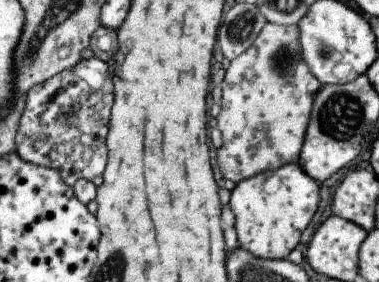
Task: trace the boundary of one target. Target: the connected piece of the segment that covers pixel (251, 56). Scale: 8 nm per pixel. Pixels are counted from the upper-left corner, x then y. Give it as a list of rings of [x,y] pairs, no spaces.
[[[266,24],[246,52],[236,56],[219,84],[220,110],[215,117],[221,137],[218,170],[237,183],[258,173],[296,162],[311,104],[321,84],[310,74],[297,43],[296,25]]]

